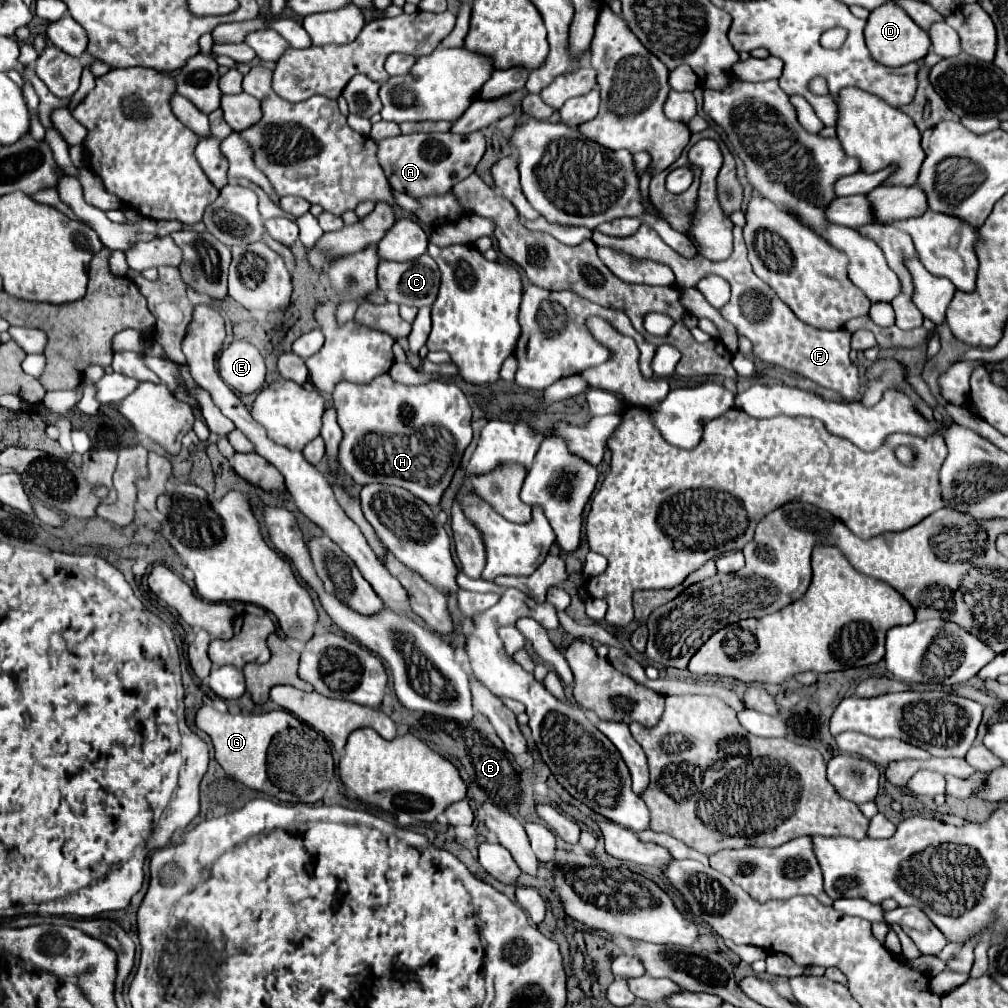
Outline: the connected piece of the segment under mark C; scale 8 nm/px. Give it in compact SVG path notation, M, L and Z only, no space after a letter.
M425 253L415 261L393 263L379 261L377 267L379 289L385 293L389 303L409 305L409 307L425 307L433 305L439 289L439 267Z

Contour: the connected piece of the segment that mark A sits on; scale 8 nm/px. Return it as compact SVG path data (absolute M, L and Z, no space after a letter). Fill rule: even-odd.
M473 131L467 135L455 133L411 133L397 135L375 141L377 159L383 167L387 181L399 193L407 193L413 199L423 199L429 195L443 197L453 189L459 181L469 177L479 159L485 153L485 137L481 131Z

